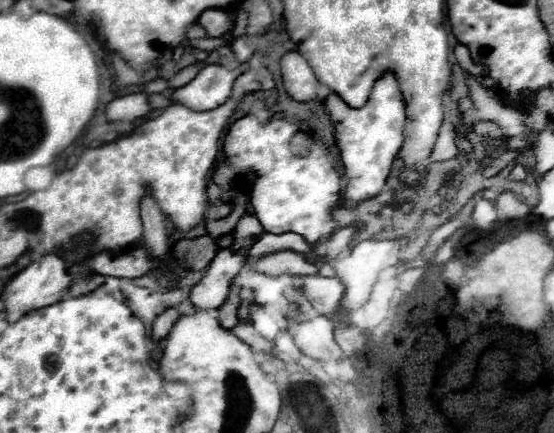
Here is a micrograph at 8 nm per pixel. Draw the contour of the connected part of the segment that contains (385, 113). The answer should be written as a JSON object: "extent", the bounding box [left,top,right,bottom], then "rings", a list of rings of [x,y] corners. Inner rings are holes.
{"extent":[324,72,406,206],"rings":[[[392,72],[382,74],[374,84],[368,102],[360,108],[346,106],[346,102],[342,102],[342,96],[334,92],[326,96],[324,106],[334,124],[334,138],[336,146],[340,148],[340,160],[346,178],[346,188],[342,192],[340,206],[362,204],[366,200],[376,198],[386,186],[394,160],[398,158],[398,150],[402,150],[404,142],[406,102],[402,98],[402,90],[398,86],[396,76]]]}

